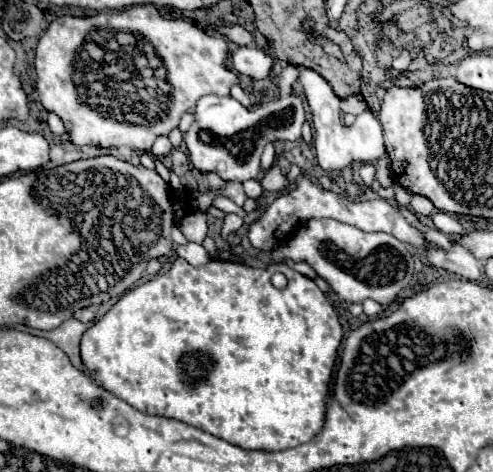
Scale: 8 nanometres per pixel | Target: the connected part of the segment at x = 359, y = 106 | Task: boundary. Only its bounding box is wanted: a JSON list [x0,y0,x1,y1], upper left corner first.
[341,95,369,113]

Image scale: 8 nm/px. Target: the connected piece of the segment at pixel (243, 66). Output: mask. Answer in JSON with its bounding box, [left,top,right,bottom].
[231,47,275,79]

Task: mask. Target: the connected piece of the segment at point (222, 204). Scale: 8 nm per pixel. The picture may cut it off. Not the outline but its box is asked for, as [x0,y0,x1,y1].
[212,196,247,217]

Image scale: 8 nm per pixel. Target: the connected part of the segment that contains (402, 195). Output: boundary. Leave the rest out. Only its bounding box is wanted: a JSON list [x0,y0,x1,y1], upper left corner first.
[393,181,411,207]

